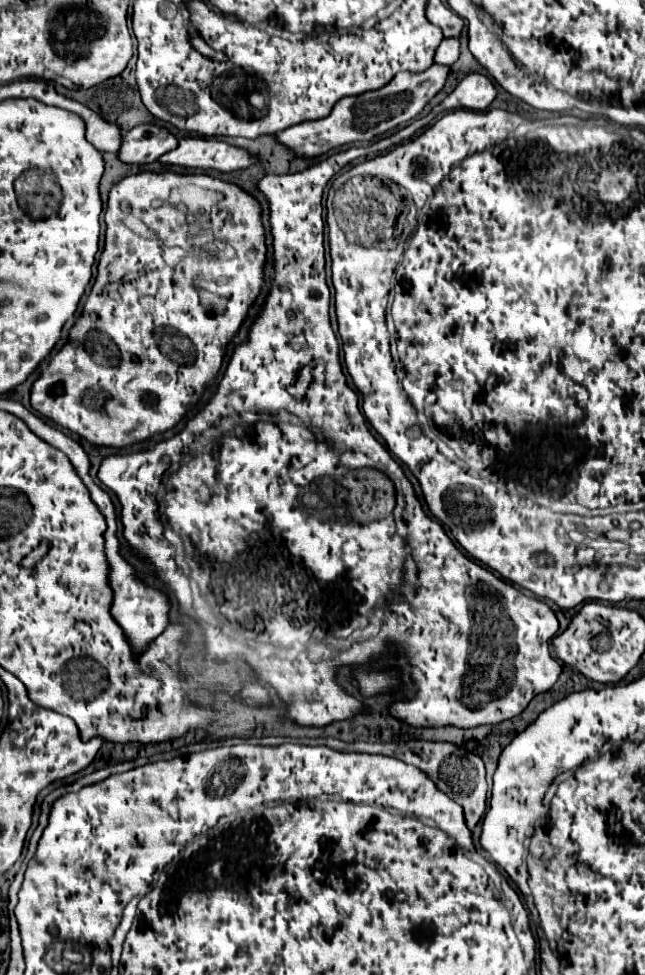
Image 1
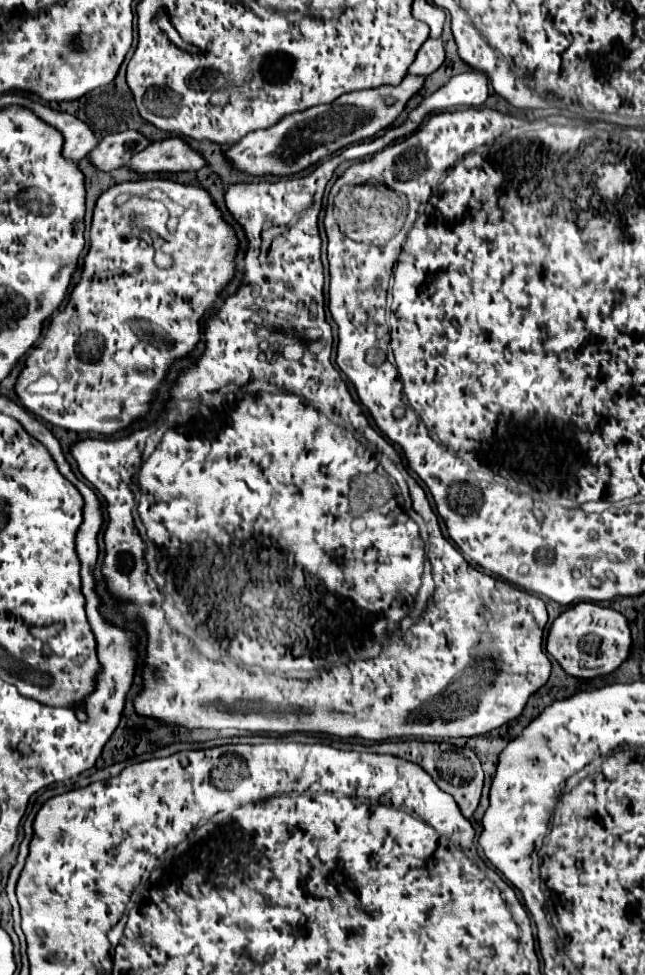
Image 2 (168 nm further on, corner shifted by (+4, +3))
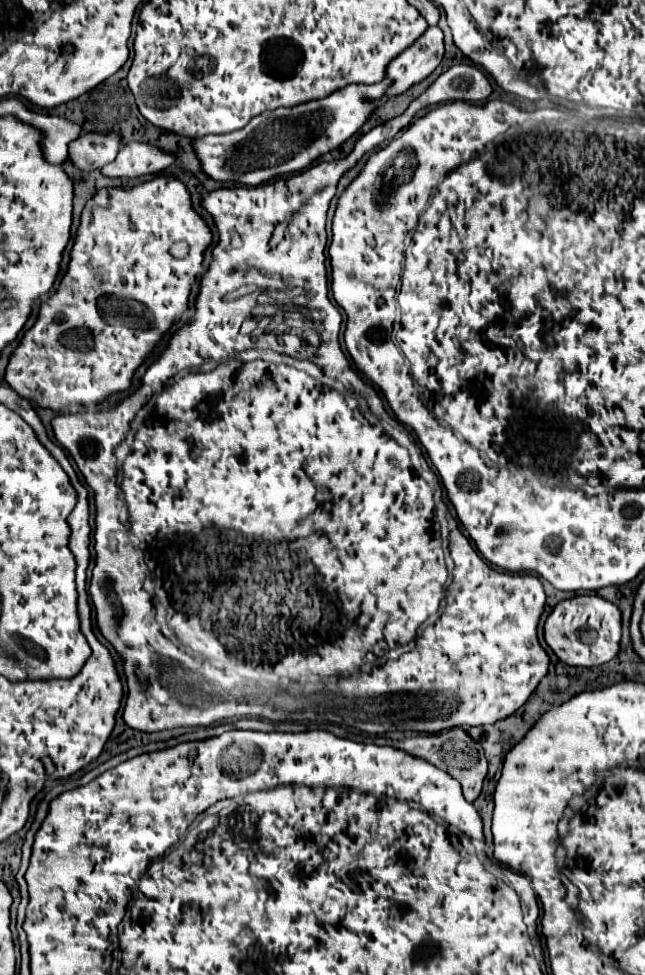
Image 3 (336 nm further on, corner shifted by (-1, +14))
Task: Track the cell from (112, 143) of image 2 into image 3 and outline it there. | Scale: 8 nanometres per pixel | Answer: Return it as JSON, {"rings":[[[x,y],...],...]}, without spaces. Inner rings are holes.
{"rings":[[[81,134],[69,146],[69,160],[79,170],[99,170],[107,162],[115,160],[119,150],[119,136],[117,134]]]}

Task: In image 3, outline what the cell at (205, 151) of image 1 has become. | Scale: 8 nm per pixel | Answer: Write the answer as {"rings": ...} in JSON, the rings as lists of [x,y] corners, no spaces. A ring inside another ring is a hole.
{"rings":[[[129,142],[119,150],[111,164],[101,168],[101,174],[107,178],[139,178],[165,170],[173,160],[173,154],[163,152],[151,144]]]}

